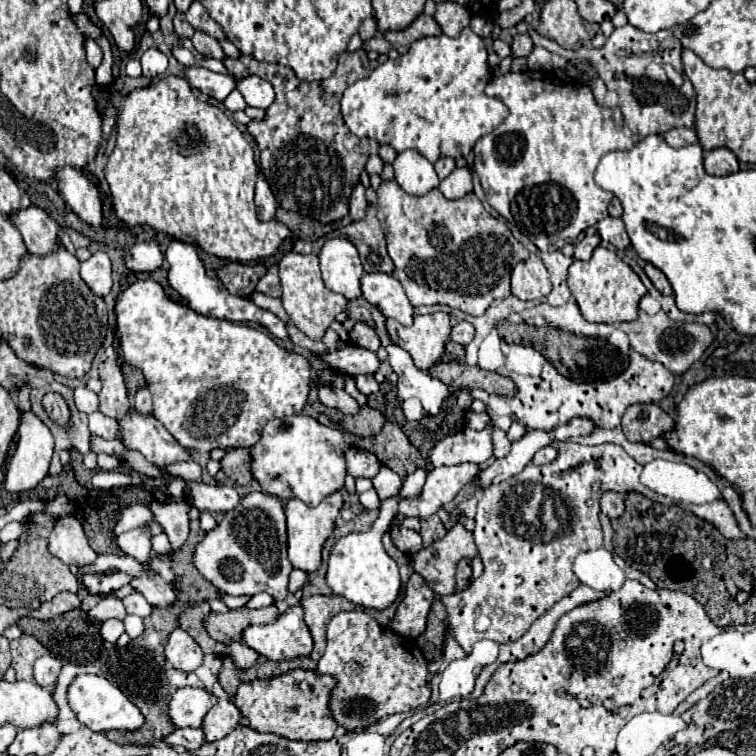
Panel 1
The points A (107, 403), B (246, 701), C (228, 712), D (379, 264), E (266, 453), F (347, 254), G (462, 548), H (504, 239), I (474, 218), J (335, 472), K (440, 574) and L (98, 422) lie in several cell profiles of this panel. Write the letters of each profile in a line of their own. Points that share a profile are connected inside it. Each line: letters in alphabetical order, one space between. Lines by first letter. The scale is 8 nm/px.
A
B
C
D
E J
F
G K
H I
L

